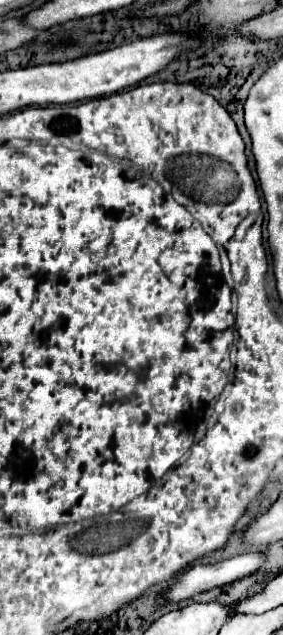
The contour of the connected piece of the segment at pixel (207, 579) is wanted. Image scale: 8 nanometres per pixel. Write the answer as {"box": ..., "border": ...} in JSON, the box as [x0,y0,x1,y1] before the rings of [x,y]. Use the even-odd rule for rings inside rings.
{"box":[162,553,266,601],"border":[[[244,553],[216,565],[194,565],[184,571],[174,585],[162,595],[162,601],[186,601],[196,593],[222,587],[254,575],[266,563],[266,553]]]}

